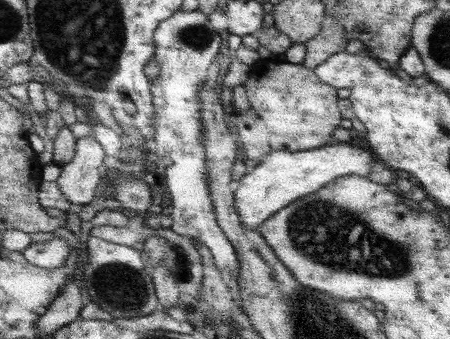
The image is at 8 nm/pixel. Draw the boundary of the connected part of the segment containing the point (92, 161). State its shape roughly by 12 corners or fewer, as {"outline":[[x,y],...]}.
{"outline":[[75,139],[55,181],[75,208],[92,204],[101,183],[103,149]]}

